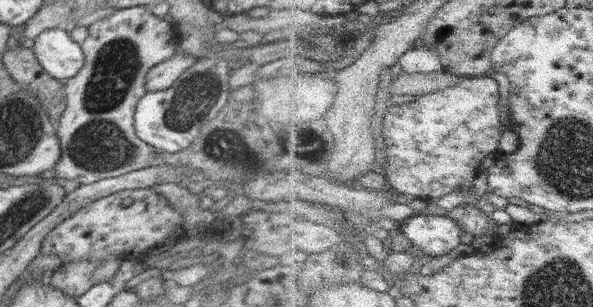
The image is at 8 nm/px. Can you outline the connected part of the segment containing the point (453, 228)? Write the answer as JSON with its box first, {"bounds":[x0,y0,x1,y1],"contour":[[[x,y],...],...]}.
{"bounds":[404,213,464,257],"contour":[[[415,213],[404,223],[408,238],[433,257],[445,256],[463,242],[464,228],[447,215]]]}

